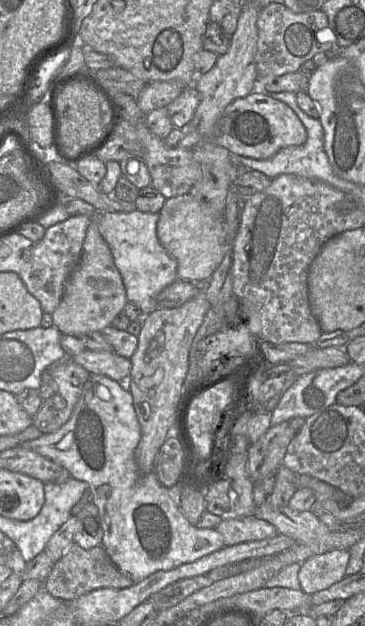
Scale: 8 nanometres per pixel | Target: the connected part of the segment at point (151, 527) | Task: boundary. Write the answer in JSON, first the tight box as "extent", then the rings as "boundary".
{"extent":[20,374,225,583],"boundary":[[[90,374],[83,386],[69,420],[56,432],[24,441],[20,447],[32,450],[65,468],[76,480],[89,485],[92,503],[97,506],[103,528],[101,545],[120,571],[137,583],[157,571],[169,571],[207,556],[225,544],[216,529],[191,524],[170,497],[169,488],[161,485],[154,471],[141,474],[135,461],[135,450],[141,439],[141,427],[133,406],[133,398],[119,382],[106,376]]]}

